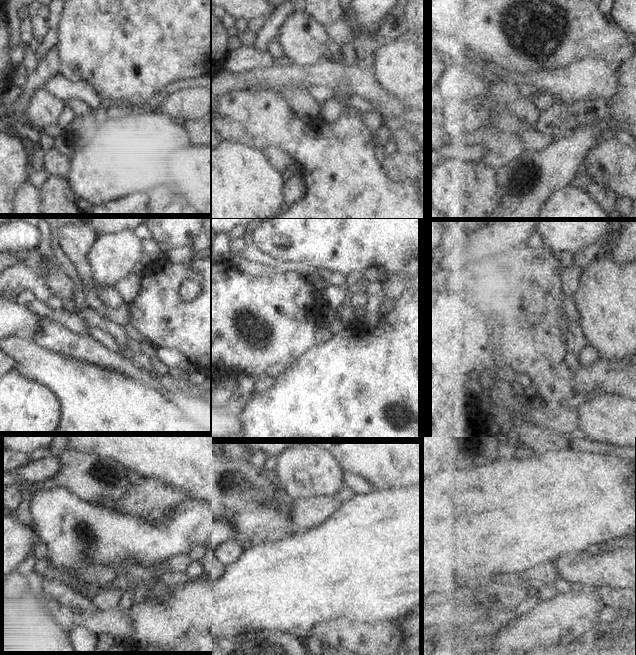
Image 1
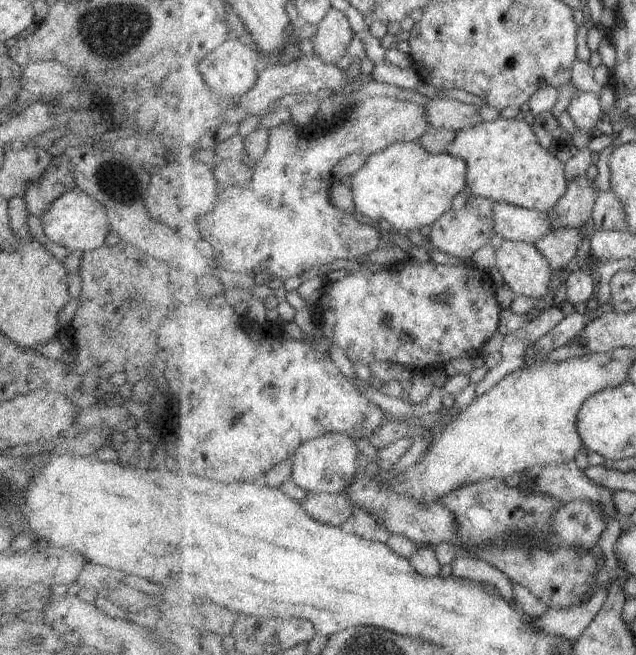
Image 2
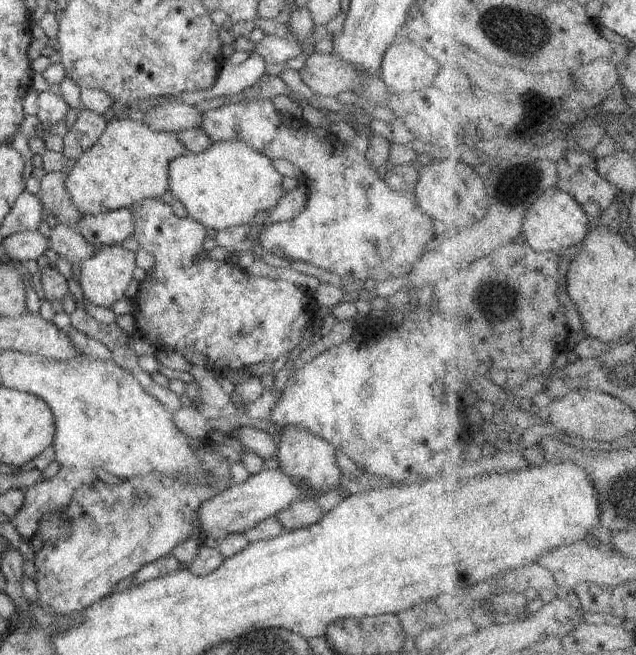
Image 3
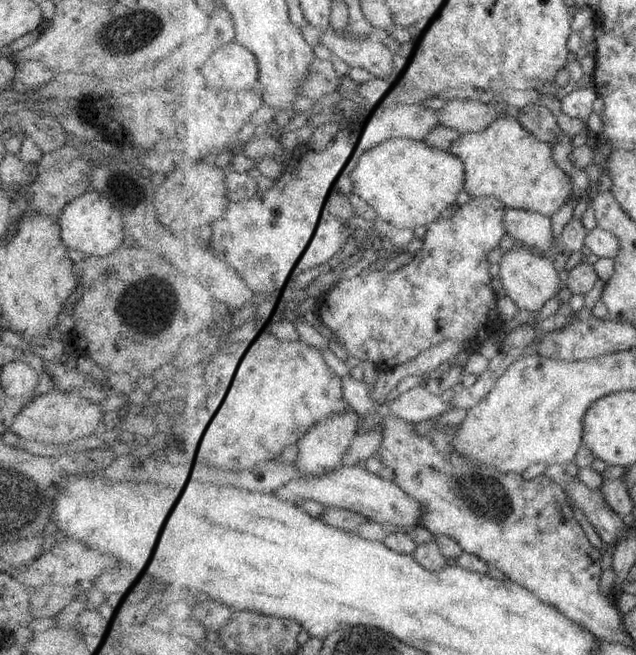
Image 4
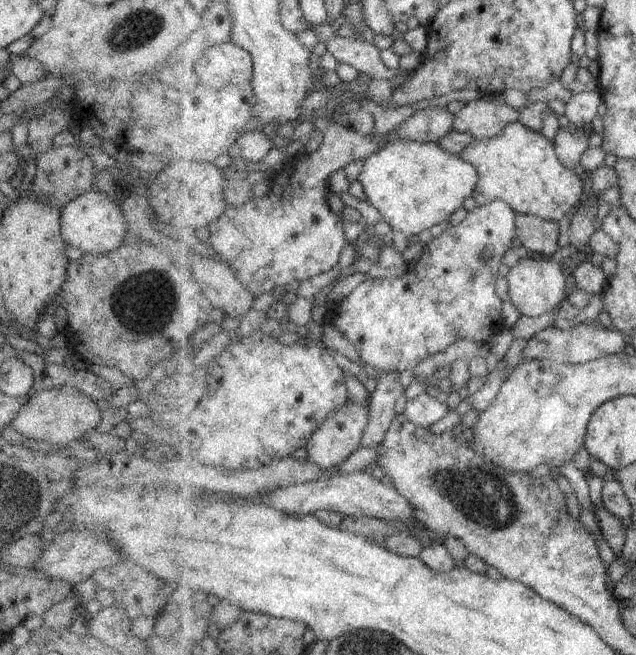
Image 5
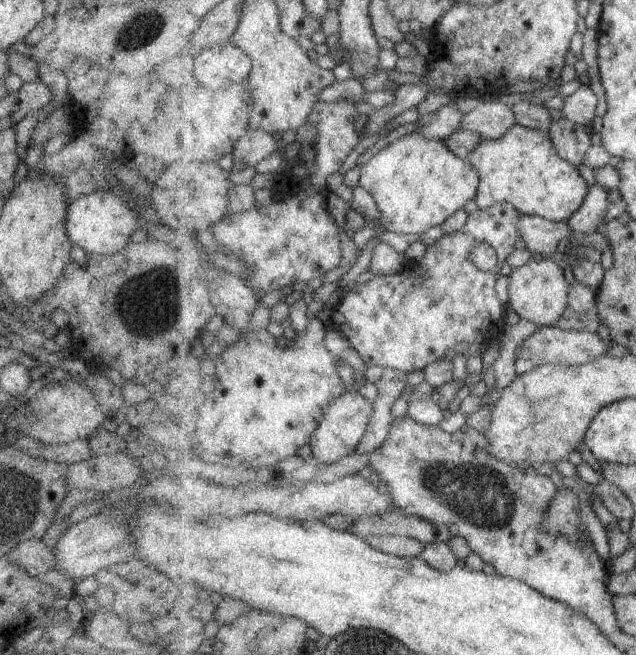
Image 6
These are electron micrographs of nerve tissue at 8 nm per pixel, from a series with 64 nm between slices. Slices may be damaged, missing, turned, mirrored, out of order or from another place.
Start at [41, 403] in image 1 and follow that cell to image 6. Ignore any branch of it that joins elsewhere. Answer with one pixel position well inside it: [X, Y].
[629, 431]

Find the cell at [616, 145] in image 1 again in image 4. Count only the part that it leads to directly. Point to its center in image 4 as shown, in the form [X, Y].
[13, 173]

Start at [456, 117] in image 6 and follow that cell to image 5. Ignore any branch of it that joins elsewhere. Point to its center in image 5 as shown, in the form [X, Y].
[293, 235]

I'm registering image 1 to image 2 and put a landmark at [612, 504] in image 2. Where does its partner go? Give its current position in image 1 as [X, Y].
[26, 499]

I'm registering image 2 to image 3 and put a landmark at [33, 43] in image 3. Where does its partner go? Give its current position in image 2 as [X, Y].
[602, 43]

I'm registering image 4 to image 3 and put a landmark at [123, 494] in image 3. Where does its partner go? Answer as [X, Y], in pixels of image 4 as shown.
[508, 492]

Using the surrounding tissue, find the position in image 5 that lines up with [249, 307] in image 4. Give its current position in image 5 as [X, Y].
[242, 303]

